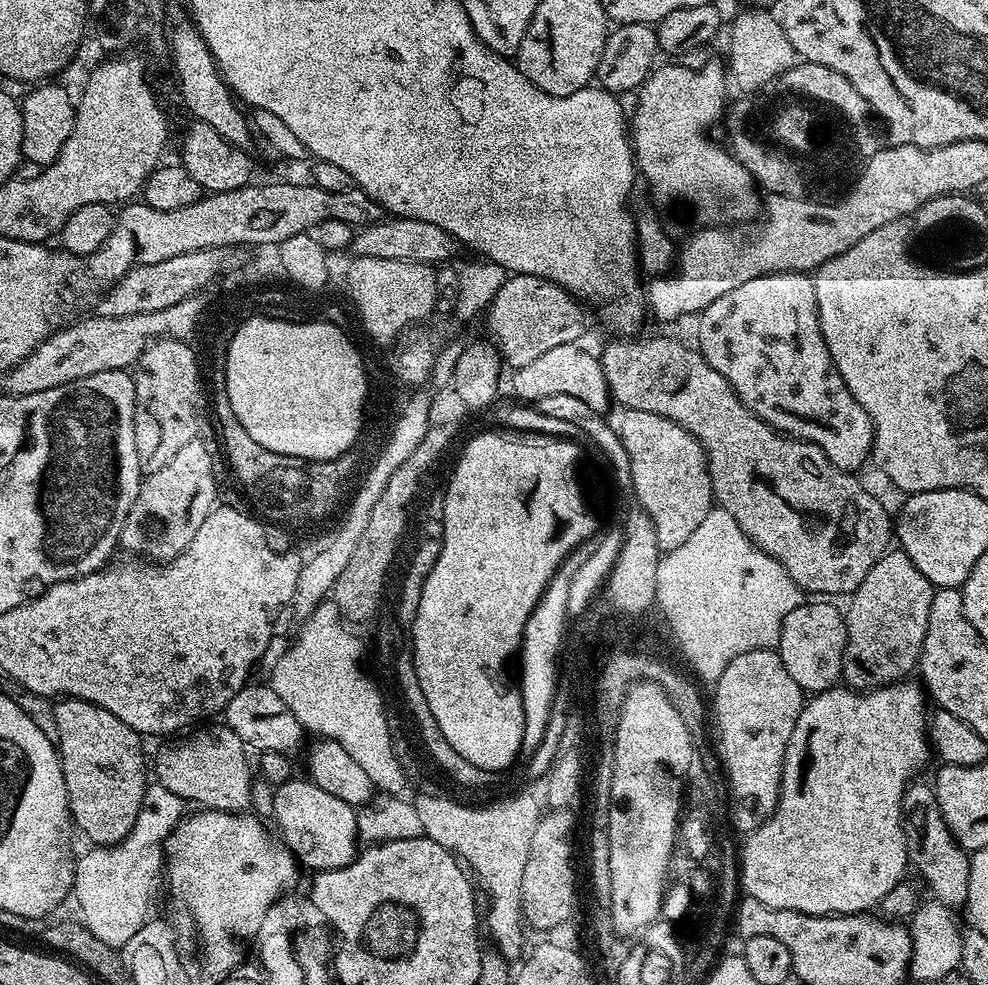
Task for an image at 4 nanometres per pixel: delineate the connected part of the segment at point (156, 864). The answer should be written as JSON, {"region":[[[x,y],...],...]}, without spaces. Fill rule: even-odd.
{"region":[[[152,782],[147,785],[141,810],[136,822],[128,835],[115,846],[91,847],[81,859],[73,865],[73,901],[80,910],[80,922],[90,930],[94,938],[110,948],[119,950],[147,923],[149,914],[150,894],[154,886],[154,876],[164,866],[164,853],[169,834],[180,823],[186,812],[186,804],[177,794],[172,794],[166,787]]]}

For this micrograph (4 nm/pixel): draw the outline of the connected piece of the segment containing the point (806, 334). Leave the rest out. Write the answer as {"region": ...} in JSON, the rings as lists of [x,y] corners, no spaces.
{"region":[[[772,272],[768,276],[750,278],[750,282],[742,282],[742,286],[730,290],[730,294],[722,294],[722,298],[714,298],[714,302],[710,302],[710,306],[706,306],[703,312],[699,313],[697,320],[700,320],[696,324],[697,342],[695,341],[695,343],[698,345],[698,350],[706,358],[706,362],[710,362],[710,366],[714,366],[714,370],[718,370],[718,374],[722,374],[722,378],[726,378],[730,382],[734,394],[738,394],[740,401],[755,416],[762,418],[762,422],[766,422],[773,430],[785,436],[793,436],[795,440],[805,440],[818,446],[818,450],[822,450],[822,454],[826,454],[826,458],[830,458],[833,466],[842,469],[843,472],[855,473],[869,463],[872,455],[872,423],[866,410],[862,410],[862,406],[858,406],[854,394],[850,394],[842,374],[838,374],[838,370],[830,358],[830,350],[826,346],[824,335],[820,329],[816,281],[811,275],[803,272]]]}

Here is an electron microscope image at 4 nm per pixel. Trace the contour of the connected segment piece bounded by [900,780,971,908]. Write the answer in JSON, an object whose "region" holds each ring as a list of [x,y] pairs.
{"region":[[[916,780],[908,785],[902,798],[900,819],[904,821],[909,865],[920,871],[921,878],[928,883],[931,895],[937,901],[951,908],[958,908],[958,905],[961,907],[969,894],[971,857],[946,826],[936,791],[929,783],[926,785]]]}

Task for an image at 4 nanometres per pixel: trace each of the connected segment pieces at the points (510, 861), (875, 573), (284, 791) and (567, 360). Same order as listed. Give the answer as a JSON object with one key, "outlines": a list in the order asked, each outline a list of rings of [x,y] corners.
{"outlines":[[[[422,794],[413,801],[418,818],[428,839],[457,855],[472,866],[471,871],[485,883],[493,897],[486,920],[493,947],[508,961],[519,961],[524,948],[523,912],[521,910],[522,876],[529,861],[530,845],[534,840],[542,809],[537,800],[520,794],[490,806],[468,806],[452,798]]],[[[894,548],[885,552],[882,559],[876,560],[871,570],[867,572],[866,578],[864,578],[858,587],[856,587],[855,591],[851,593],[849,599],[849,602],[851,602],[844,612],[847,622],[847,644],[846,650],[843,652],[843,670],[841,672],[841,677],[850,688],[854,690],[867,690],[870,688],[884,687],[887,684],[899,683],[907,679],[909,677],[907,675],[911,671],[913,673],[917,669],[921,656],[922,642],[925,641],[926,626],[929,625],[930,605],[933,601],[934,592],[935,588],[932,583],[929,582],[929,579],[914,566],[914,562],[911,562],[909,556],[899,548]]],[[[293,778],[284,784],[275,785],[272,816],[280,827],[278,836],[292,849],[293,856],[316,872],[329,872],[346,866],[358,855],[356,831],[357,809],[351,804],[326,794],[317,784],[307,778]]],[[[579,343],[563,344],[546,350],[546,354],[534,358],[534,362],[515,369],[512,375],[512,392],[517,401],[535,402],[546,398],[546,394],[571,394],[581,402],[586,402],[590,410],[604,414],[609,411],[613,403],[611,392],[608,390],[606,374],[602,374],[602,366],[594,351],[587,352],[580,348]]]]}

